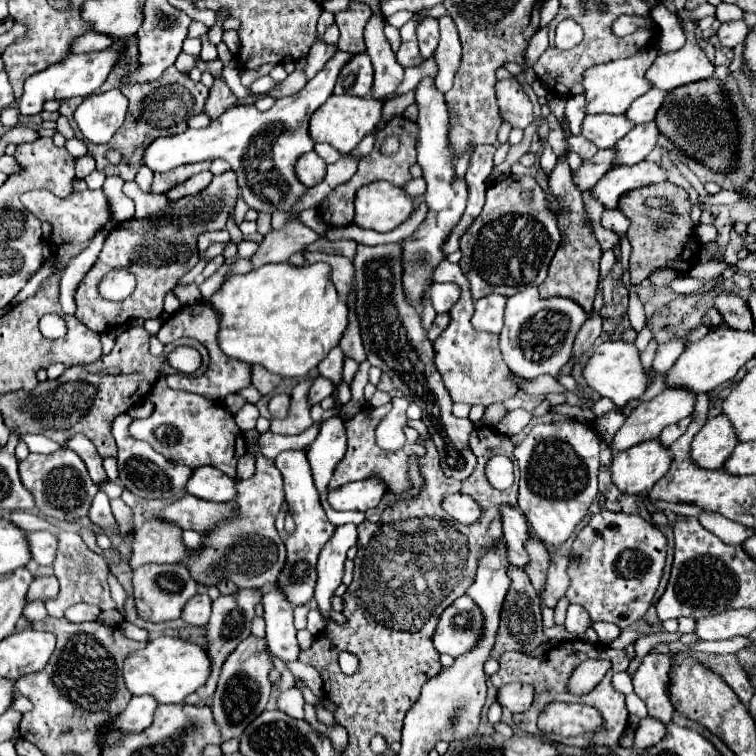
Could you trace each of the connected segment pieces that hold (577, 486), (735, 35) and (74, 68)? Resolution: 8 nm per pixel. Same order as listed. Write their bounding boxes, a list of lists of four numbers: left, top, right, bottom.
[[514,422,598,548],[718,20,748,48],[18,42,122,114]]

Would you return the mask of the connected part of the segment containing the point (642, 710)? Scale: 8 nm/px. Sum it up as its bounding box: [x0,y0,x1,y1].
[626,694,648,718]

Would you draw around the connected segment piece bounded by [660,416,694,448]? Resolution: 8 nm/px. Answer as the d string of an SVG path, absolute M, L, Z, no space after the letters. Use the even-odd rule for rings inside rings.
M688 416L688 418L684 418L684 420L680 420L678 424L672 424L672 426L668 426L668 428L664 428L664 432L660 434L660 442L668 448L670 444L674 444L684 432L686 432L686 428L688 428L688 424L692 422L694 418L692 416Z

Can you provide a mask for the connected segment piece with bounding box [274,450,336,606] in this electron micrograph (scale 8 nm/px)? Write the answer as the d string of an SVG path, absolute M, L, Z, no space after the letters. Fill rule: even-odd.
M286 450L280 452L274 458L276 468L282 472L284 478L284 492L286 492L286 502L290 508L290 514L296 522L296 532L284 540L286 548L288 548L288 558L286 564L278 576L278 584L280 588L286 592L288 600L292 604L304 604L314 596L314 584L316 584L316 560L318 554L322 550L322 546L330 540L330 536L334 534L334 528L328 520L326 514L320 506L320 498L318 498L318 490L312 482L312 472L310 472L310 464L306 460L306 452L304 450Z

